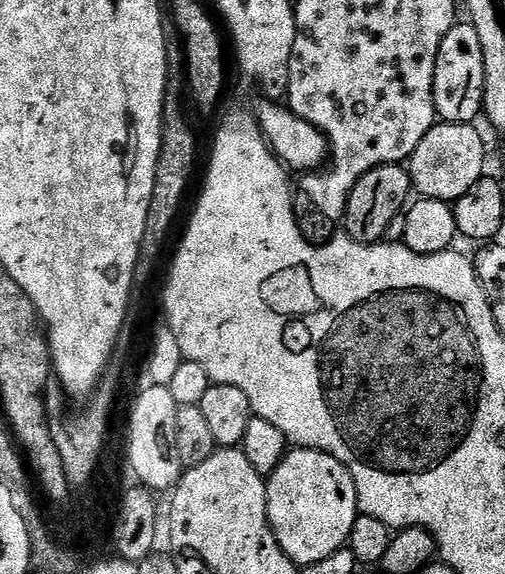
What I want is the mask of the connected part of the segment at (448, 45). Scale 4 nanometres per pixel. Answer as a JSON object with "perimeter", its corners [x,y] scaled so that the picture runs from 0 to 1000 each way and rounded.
{"perimeter":[[[909,38],[879,64],[861,111],[857,172],[867,207],[875,213],[937,216],[954,204],[960,181],[960,120],[949,59],[931,38]]]}

